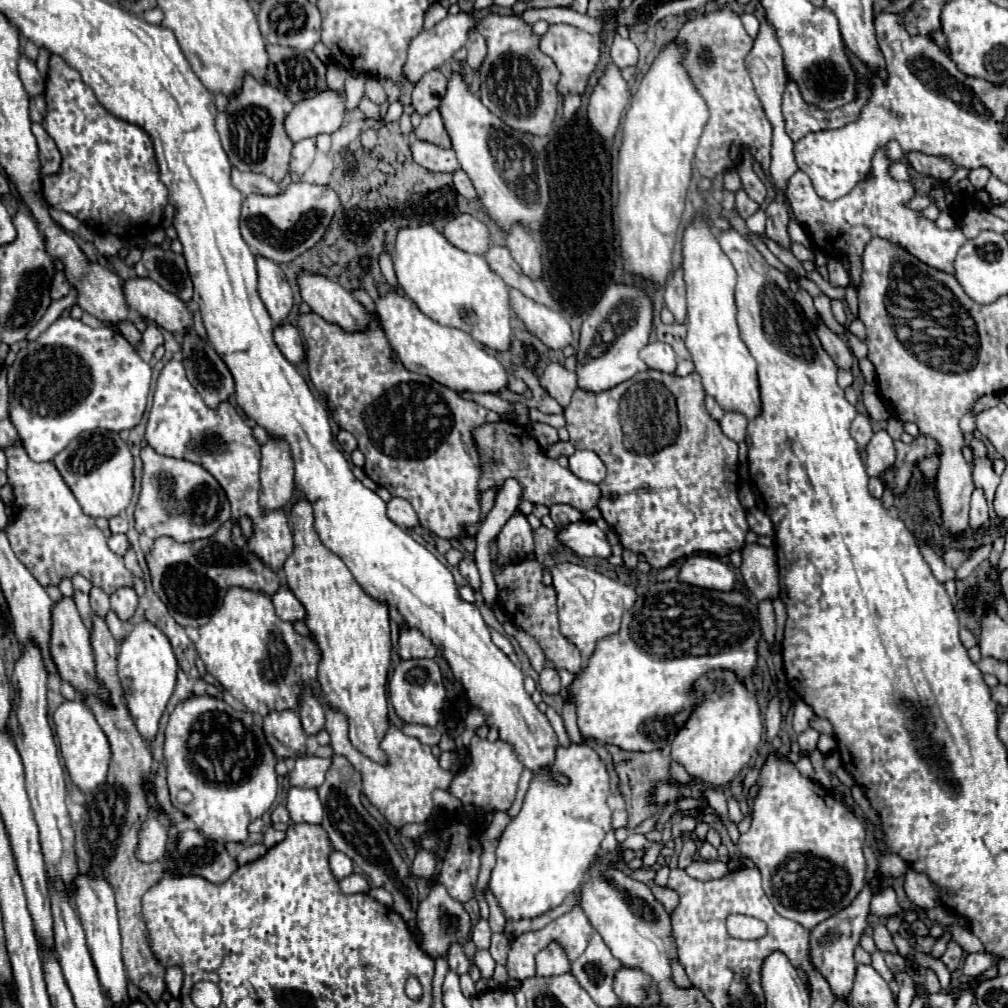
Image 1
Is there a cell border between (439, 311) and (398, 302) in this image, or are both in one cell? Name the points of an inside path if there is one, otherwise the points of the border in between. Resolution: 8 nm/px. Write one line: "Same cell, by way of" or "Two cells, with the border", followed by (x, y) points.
Two cells, with the border (397, 281), (400, 289), (419, 307), (423, 314), (430, 316), (435, 322), (443, 326), (463, 329), (473, 337), (473, 340), (476, 340), (491, 352)

